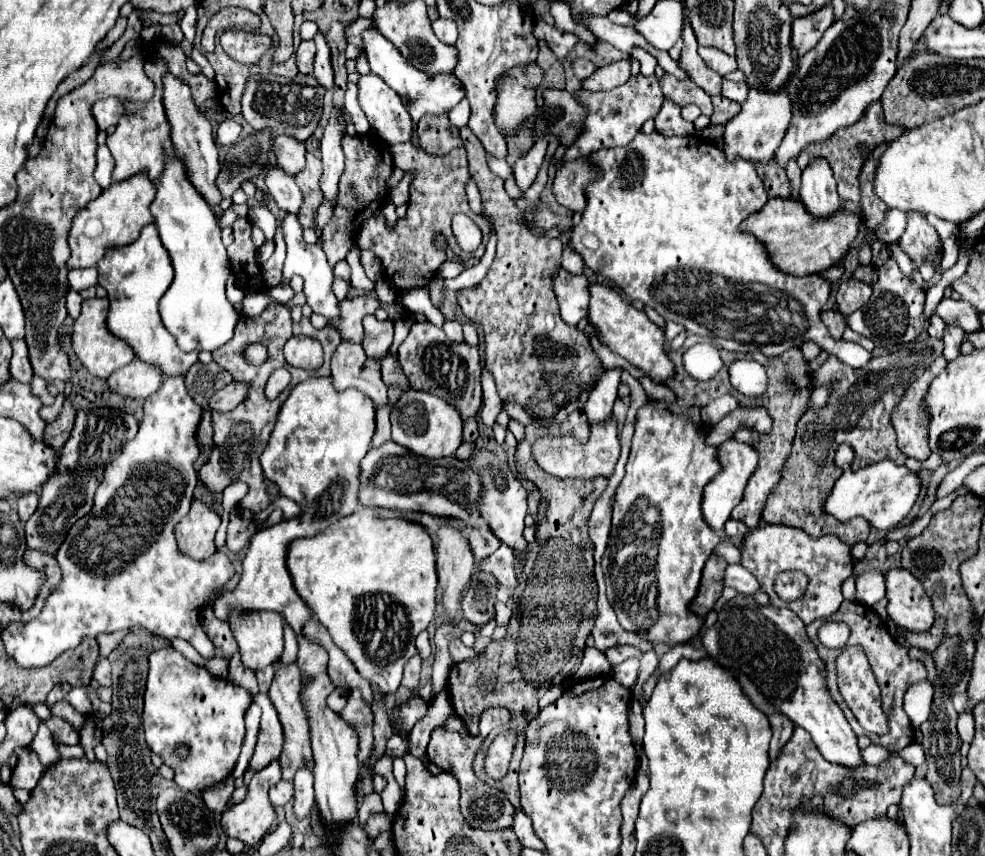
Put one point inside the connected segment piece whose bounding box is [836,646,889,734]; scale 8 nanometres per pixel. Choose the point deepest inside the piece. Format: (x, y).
(856, 682)

